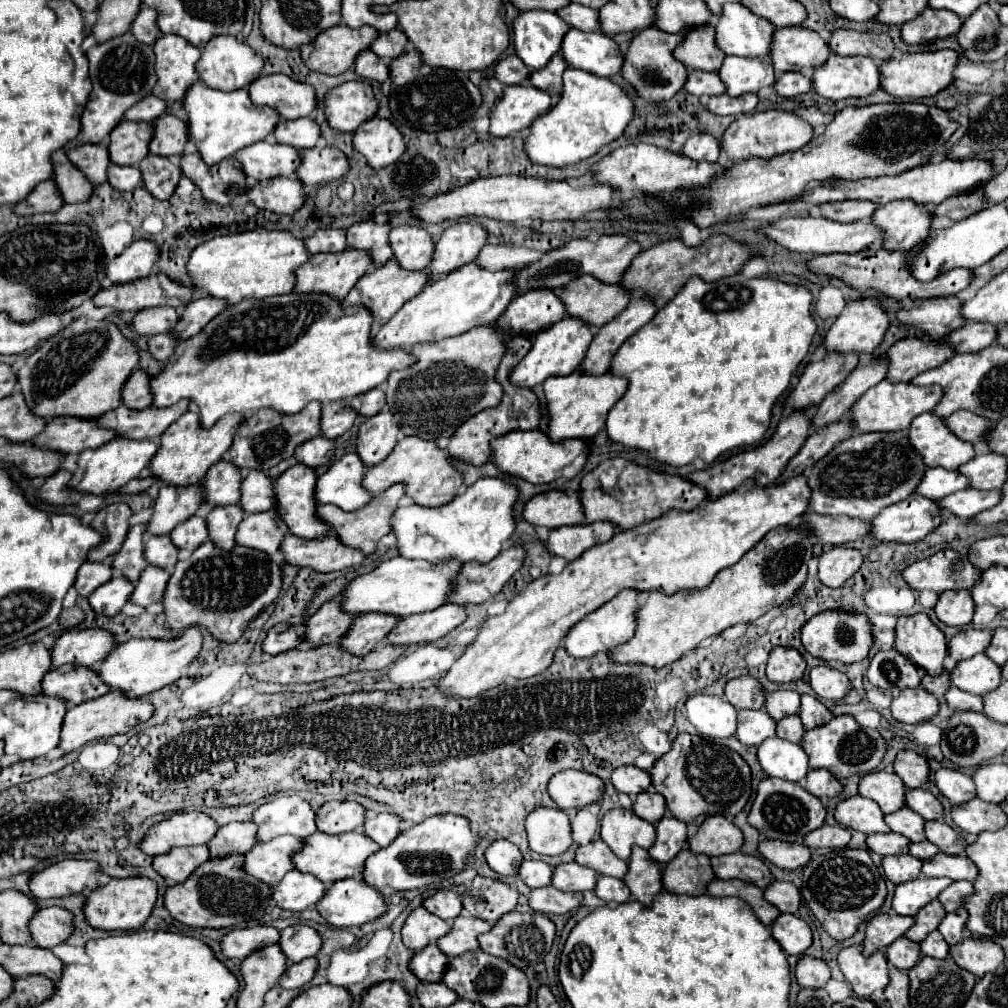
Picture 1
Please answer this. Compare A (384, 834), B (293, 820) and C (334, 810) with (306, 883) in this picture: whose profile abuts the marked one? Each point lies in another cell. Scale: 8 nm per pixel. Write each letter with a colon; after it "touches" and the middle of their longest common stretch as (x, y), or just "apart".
A: apart
B: apart
C: apart

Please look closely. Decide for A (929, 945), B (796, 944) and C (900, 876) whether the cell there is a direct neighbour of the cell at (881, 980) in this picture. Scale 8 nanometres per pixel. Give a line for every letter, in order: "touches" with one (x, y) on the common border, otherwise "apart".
A: apart
B: apart
C: apart

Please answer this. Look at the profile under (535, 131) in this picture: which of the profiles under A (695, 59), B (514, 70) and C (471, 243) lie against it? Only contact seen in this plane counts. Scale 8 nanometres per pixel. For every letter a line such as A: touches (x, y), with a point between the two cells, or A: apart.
A: apart
B: apart
C: apart

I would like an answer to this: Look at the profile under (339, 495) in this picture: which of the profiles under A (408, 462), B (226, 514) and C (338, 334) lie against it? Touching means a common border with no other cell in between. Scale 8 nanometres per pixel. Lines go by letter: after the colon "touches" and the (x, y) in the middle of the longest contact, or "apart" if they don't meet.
A: touches (365, 485)
B: apart
C: apart

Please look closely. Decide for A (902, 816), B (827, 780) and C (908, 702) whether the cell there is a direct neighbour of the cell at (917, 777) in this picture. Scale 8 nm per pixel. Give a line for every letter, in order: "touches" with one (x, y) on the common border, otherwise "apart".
A: apart
B: apart
C: apart

